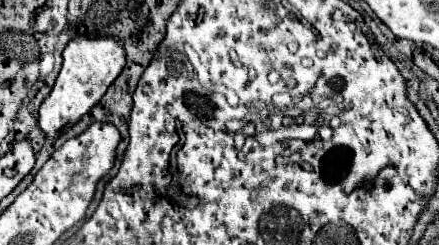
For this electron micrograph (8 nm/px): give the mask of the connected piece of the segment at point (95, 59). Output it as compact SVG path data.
M77 37L77 39L69 41L69 45L63 51L63 67L59 71L59 77L57 77L51 93L43 99L43 103L39 107L37 127L49 139L55 139L57 135L61 135L61 129L75 125L85 113L89 113L91 107L95 107L99 103L99 99L109 89L109 85L123 71L123 67L125 67L123 47L113 37L107 37L107 39Z

